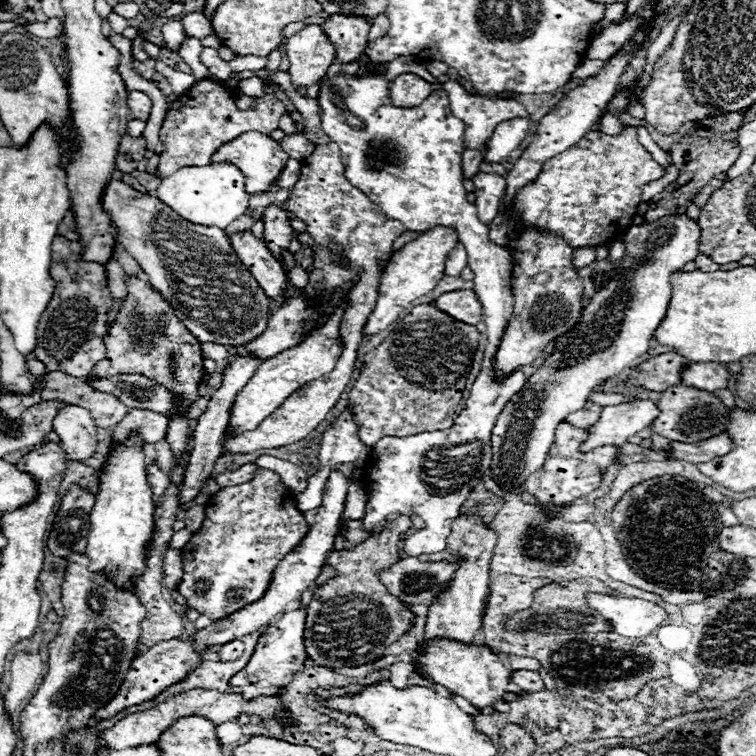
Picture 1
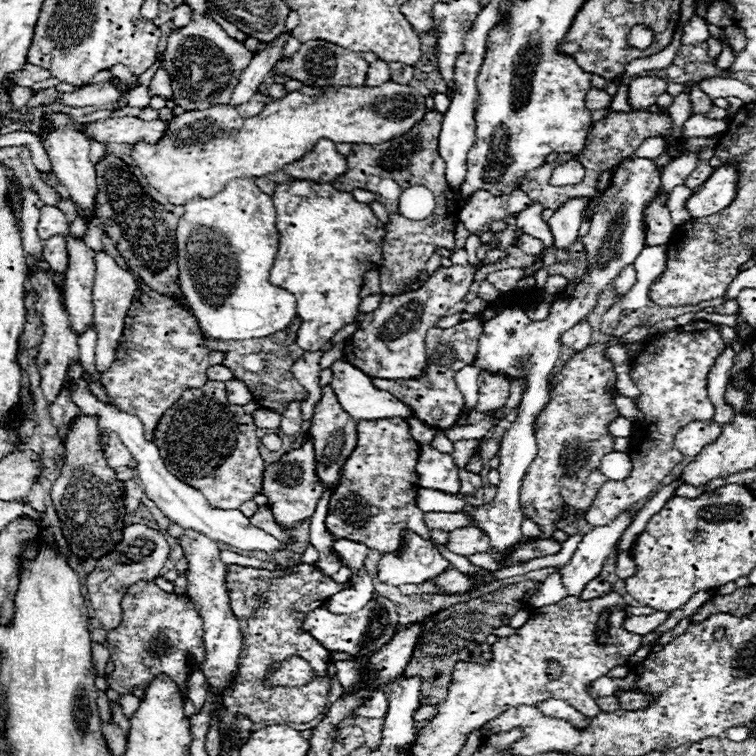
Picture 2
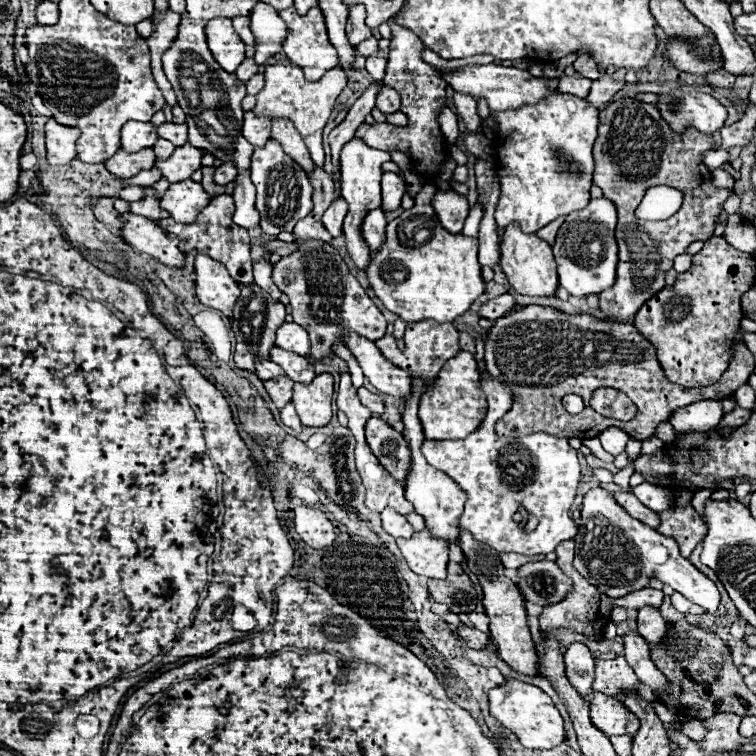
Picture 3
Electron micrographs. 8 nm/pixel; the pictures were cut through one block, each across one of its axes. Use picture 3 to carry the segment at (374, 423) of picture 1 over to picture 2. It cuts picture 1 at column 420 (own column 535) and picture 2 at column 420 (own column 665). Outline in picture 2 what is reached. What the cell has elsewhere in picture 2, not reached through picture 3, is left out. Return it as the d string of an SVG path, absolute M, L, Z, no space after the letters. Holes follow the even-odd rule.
M464 320L452 328L430 328L430 332L426 334L426 356L428 356L428 368L424 370L424 374L416 380L406 380L406 386L402 386L402 380L382 380L382 378L374 378L372 384L378 390L386 390L390 392L394 398L398 398L400 402L404 402L406 406L412 408L414 416L428 424L434 426L436 430L440 428L448 428L452 426L458 416L464 410L464 398L462 392L458 390L454 376L458 370L462 370L464 366L472 364L472 360L476 358L478 352L478 336L482 334L482 320ZM456 336L466 336L466 338L456 338ZM448 346L448 348L440 348ZM434 362L434 364L432 364Z

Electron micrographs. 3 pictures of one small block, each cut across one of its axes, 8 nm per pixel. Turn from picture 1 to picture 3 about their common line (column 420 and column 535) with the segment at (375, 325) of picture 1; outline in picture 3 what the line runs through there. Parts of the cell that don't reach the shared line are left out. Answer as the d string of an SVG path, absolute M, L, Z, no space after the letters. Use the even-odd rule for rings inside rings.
M510 224L510 228L502 228L502 240L500 240L500 266L504 274L510 280L510 286L518 294L526 296L554 296L554 290L558 286L558 274L556 274L556 262L552 256L552 246L544 240L538 240L536 234L526 236L518 224Z

